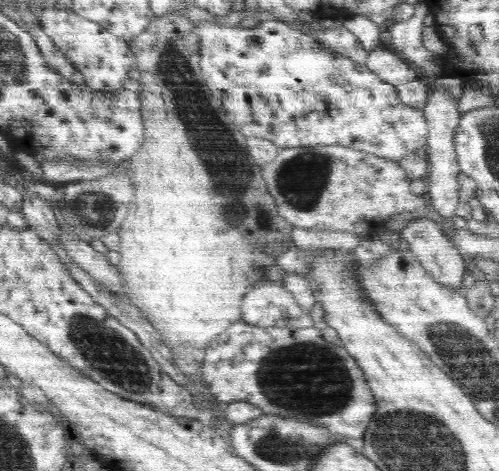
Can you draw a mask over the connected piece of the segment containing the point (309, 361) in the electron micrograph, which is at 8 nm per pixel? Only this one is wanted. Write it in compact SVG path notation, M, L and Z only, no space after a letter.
M245 321L236 322L206 348L206 363L201 369L202 382L222 404L248 401L261 408L265 415L322 424L342 438L360 438L376 413L374 395L361 368L344 348L322 338L322 328L264 328Z

